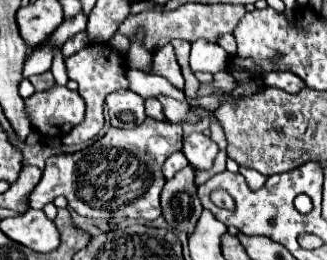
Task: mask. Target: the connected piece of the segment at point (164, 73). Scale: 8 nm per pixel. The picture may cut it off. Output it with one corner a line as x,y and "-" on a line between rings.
164,45
162,49
158,49
152,55
150,73
168,79
176,89
184,89
184,79
180,75
180,65
176,63
176,55
174,55
174,47
172,45

